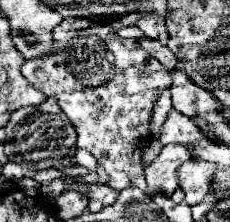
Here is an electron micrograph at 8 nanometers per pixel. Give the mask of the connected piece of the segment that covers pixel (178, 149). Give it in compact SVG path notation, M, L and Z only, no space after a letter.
M166 145L156 161L146 167L146 181L148 181L148 193L168 193L172 195L174 189L178 187L178 167L184 161L194 159L194 155L184 149L184 145Z

